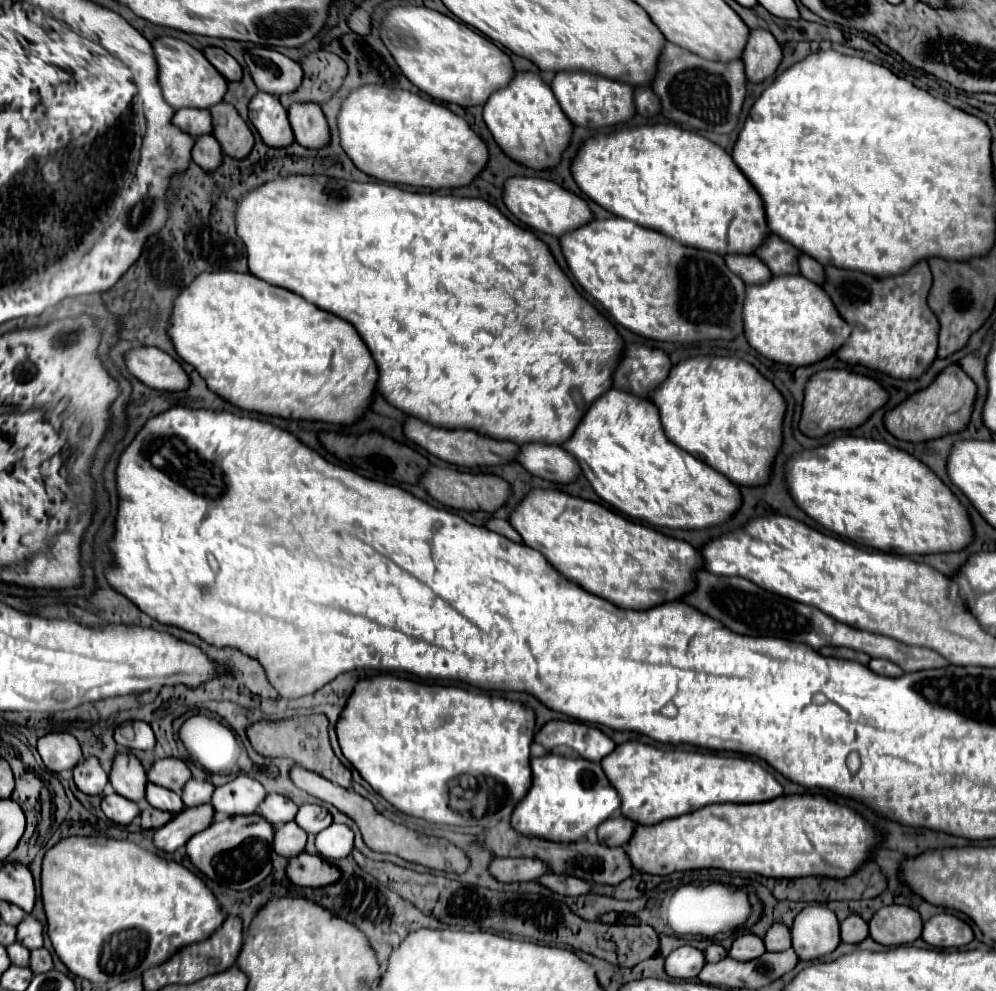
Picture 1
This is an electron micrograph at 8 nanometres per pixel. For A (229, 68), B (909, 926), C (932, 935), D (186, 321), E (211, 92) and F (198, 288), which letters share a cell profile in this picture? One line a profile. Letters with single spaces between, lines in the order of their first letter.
A
B
C
D F
E

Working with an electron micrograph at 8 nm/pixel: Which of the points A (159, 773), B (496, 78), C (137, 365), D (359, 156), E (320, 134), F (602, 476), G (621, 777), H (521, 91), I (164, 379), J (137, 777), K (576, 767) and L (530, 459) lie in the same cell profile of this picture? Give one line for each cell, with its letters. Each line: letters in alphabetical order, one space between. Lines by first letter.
A
B
C I
D
E
F
G
H
J
K
L

